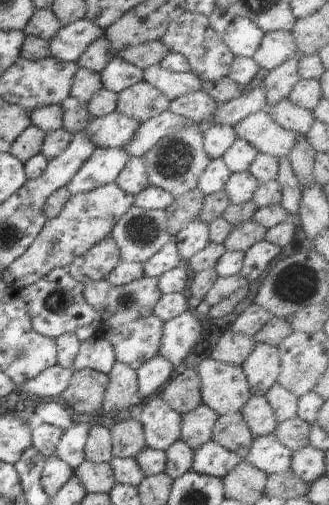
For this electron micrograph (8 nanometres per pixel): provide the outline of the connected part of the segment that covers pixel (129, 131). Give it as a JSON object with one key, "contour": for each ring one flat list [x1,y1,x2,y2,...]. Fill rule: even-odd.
{"contour":[[116,110,92,119,84,133,97,148,122,148,140,124]]}

